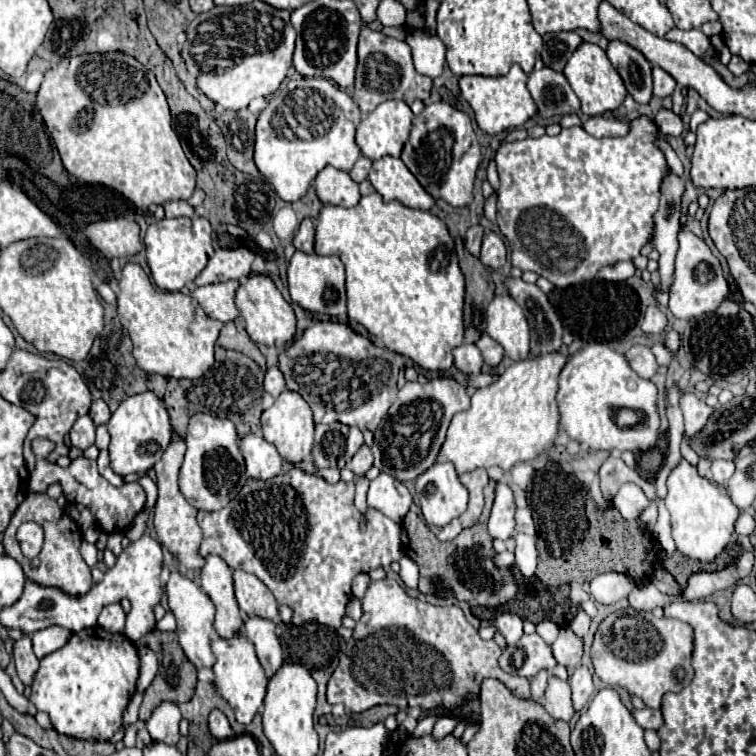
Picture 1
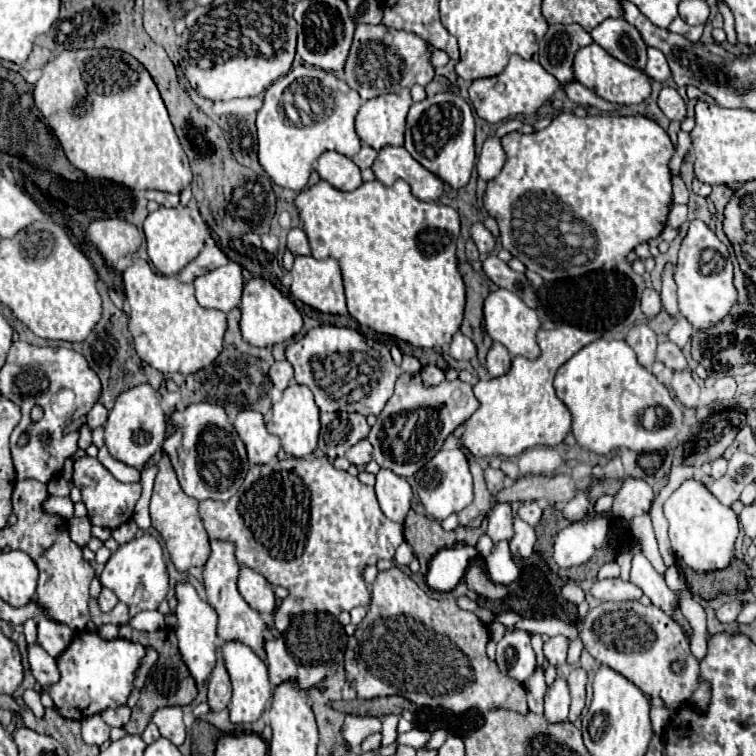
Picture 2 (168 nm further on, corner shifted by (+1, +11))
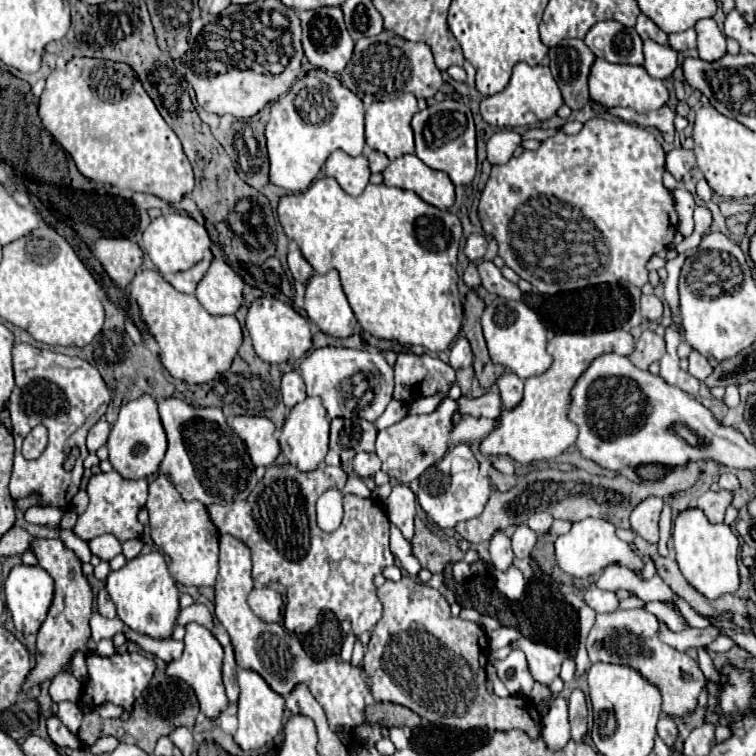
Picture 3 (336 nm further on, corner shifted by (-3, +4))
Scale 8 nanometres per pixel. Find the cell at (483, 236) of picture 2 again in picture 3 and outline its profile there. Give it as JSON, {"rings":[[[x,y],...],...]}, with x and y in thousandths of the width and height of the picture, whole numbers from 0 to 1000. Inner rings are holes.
{"rings":[[[622,311],[619,319],[616,319],[616,327],[614,327],[614,337],[624,345],[624,348],[632,348],[640,343],[640,335],[643,335],[643,316],[638,311]]]}

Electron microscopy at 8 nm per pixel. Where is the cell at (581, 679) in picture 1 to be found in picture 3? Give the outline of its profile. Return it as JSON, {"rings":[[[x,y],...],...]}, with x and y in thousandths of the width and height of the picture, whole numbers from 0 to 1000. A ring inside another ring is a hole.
{"rings":[[[759,911],[754,925],[751,925],[751,933],[754,933],[754,959],[757,959],[757,978],[762,983],[772,983],[772,975],[775,975],[775,925],[772,925],[772,917],[767,911]]]}

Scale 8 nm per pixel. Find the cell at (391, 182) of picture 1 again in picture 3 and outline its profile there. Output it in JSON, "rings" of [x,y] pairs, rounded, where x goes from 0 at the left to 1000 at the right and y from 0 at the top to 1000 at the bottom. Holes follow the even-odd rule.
{"rings":[[[532,205],[529,210],[521,210],[505,231],[513,247],[548,253],[556,263],[579,276],[601,271],[601,245],[593,231],[587,226],[569,224],[550,205]]]}

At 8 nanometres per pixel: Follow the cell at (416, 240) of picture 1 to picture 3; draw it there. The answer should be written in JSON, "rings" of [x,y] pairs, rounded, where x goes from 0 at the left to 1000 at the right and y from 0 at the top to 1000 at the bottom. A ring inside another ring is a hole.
{"rings":[[[439,234],[418,237],[405,253],[373,258],[368,263],[368,290],[381,316],[386,316],[418,361],[444,356],[460,401],[474,417],[474,427],[495,446],[526,451],[532,456],[558,456],[566,464],[587,464],[608,440],[611,401],[606,388],[603,337],[611,298],[603,284],[561,269],[548,253],[487,245],[479,258],[460,258]]]}

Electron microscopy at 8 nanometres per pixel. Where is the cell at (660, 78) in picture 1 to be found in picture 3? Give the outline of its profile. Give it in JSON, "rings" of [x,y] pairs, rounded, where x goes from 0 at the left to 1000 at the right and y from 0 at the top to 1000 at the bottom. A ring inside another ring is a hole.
{"rings":[[[852,54],[852,91],[868,104],[884,104],[897,89],[897,70],[886,60]]]}

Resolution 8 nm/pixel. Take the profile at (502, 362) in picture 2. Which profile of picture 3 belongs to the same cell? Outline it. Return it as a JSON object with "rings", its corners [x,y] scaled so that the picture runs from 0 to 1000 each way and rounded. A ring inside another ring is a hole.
{"rings":[[[672,491],[669,496],[664,496],[659,501],[659,517],[661,517],[667,538],[672,538],[672,544],[675,544],[693,525],[693,504]]]}

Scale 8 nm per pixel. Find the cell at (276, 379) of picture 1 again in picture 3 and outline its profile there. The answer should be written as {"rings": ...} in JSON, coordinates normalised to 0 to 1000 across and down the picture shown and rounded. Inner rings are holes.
{"rings":[[[394,491],[378,493],[373,499],[373,525],[378,538],[389,538],[392,533],[405,528],[405,517],[402,517],[402,501],[397,499]]]}

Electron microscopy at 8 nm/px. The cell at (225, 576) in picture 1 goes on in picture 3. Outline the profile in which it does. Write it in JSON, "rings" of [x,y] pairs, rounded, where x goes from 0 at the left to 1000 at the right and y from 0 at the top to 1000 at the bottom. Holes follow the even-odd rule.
{"rings":[[[307,708],[291,710],[291,758],[286,766],[286,816],[296,827],[296,832],[304,840],[304,848],[312,861],[312,874],[317,885],[339,888],[360,914],[368,919],[381,919],[386,909],[402,903],[407,914],[418,922],[418,927],[429,935],[434,959],[439,967],[452,967],[466,978],[466,967],[484,956],[481,938],[484,938],[484,922],[489,919],[489,906],[481,893],[479,880],[468,882],[463,874],[452,874],[447,864],[434,866],[423,874],[407,869],[399,848],[381,837],[370,824],[349,824],[341,819],[333,806],[328,803],[328,784],[336,776],[333,769],[333,742],[331,742],[331,726],[315,716]]]}

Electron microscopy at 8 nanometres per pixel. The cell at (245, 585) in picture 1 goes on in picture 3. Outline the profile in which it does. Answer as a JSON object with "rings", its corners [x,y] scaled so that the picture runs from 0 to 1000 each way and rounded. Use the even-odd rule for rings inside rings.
{"rings":[[[336,776],[328,787],[328,800],[352,824],[373,821],[373,787],[357,776]]]}

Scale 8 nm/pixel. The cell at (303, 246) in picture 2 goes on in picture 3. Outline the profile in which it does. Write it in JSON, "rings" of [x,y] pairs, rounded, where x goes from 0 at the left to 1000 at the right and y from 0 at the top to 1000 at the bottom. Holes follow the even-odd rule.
{"rings":[[[392,327],[381,335],[381,353],[384,353],[384,358],[386,358],[389,369],[392,369],[392,372],[397,372],[399,377],[405,377],[405,374],[407,374],[407,369],[415,364],[413,351],[399,340],[397,329],[392,329]]]}

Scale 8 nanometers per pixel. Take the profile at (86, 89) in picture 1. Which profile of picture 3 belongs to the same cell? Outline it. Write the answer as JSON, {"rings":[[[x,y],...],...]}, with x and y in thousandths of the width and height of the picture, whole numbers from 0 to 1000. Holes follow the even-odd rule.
{"rings":[[[98,75],[87,83],[85,91],[71,91],[61,104],[61,118],[53,128],[50,149],[56,165],[95,205],[103,226],[122,239],[146,242],[159,250],[198,255],[228,271],[235,271],[238,263],[257,250],[254,218],[249,216],[238,194],[238,184],[233,184],[233,176],[220,165],[206,139],[188,118],[180,97],[167,83]]]}

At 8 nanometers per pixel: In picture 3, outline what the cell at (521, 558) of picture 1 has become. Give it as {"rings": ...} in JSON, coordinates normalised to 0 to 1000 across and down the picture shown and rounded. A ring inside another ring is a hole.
{"rings":[[[685,694],[685,700],[677,708],[677,729],[683,737],[701,737],[712,708],[698,694]]]}

